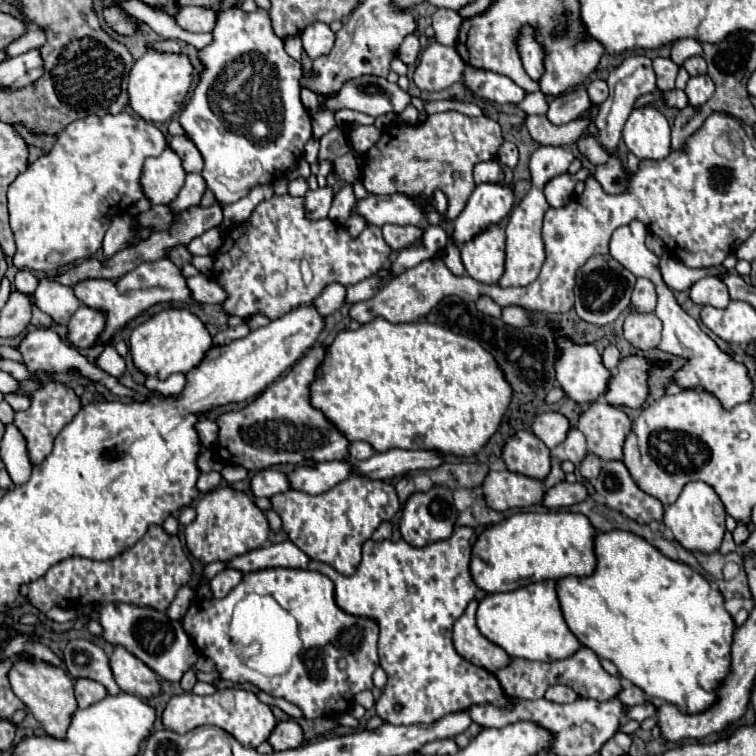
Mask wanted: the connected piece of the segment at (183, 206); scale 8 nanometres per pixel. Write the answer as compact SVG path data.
M189 173L187 179L185 179L185 185L179 191L179 195L169 203L171 215L175 217L175 215L187 211L189 207L197 207L201 203L201 197L203 197L205 189L207 187L203 183L203 177L199 173Z

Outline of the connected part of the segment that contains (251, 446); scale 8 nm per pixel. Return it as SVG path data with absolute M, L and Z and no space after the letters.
M325 345L311 347L301 361L287 373L287 377L271 383L253 403L241 411L223 413L219 417L219 449L231 457L223 457L225 463L241 465L247 471L261 471L283 463L303 461L351 461L349 439L323 415L323 411L311 405L311 383L325 359Z

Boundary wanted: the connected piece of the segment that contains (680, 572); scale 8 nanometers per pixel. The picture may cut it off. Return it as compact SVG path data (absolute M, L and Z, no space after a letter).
M611 531L611 533L597 535L595 553L597 553L597 569L591 577L563 577L557 581L557 595L559 595L559 603L563 609L565 621L567 621L569 629L575 633L575 637L581 641L581 645L595 651L601 659L613 661L619 669L619 675L629 679L633 685L641 687L651 699L667 701L667 703L675 705L681 713L687 713L687 715L703 713L709 707L713 707L717 703L717 689L731 671L731 643L733 643L733 633L735 633L735 621L725 609L725 599L723 599L721 591L715 589L701 573L693 571L689 565L665 557L657 547L653 547L643 537L639 537L631 531Z

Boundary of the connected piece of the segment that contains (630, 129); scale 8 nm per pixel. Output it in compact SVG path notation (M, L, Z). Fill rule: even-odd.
M639 107L623 127L623 141L637 159L659 161L671 153L671 127L655 107Z

